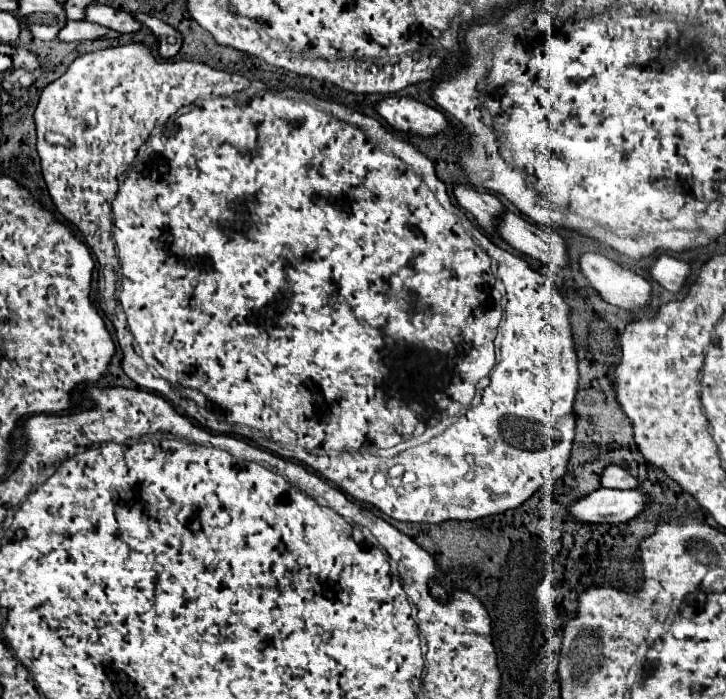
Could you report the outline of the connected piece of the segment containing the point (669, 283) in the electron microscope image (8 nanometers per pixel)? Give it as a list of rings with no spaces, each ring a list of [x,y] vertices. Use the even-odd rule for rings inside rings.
[[[660,254],[650,266],[650,276],[670,292],[678,292],[690,272],[690,266],[670,254]]]

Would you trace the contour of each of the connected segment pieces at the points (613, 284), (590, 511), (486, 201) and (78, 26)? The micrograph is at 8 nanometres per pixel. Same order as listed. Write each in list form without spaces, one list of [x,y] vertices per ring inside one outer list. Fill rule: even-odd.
[[[584,252],[578,260],[580,272],[588,278],[590,286],[610,304],[634,310],[644,308],[650,302],[650,284],[644,276],[620,266],[608,256],[596,252]]]
[[[598,488],[572,502],[572,506],[568,506],[568,514],[572,514],[572,518],[580,522],[590,524],[620,524],[638,516],[644,510],[646,502],[648,498],[644,498],[644,494],[638,490]]]
[[[454,184],[454,196],[458,204],[476,218],[478,226],[482,226],[486,232],[496,236],[494,220],[504,212],[504,206],[494,194],[478,192],[470,184]]]
[[[68,22],[60,34],[58,40],[60,42],[80,42],[80,40],[98,40],[98,38],[116,38],[118,32],[106,30],[104,26],[92,24],[92,22]]]

